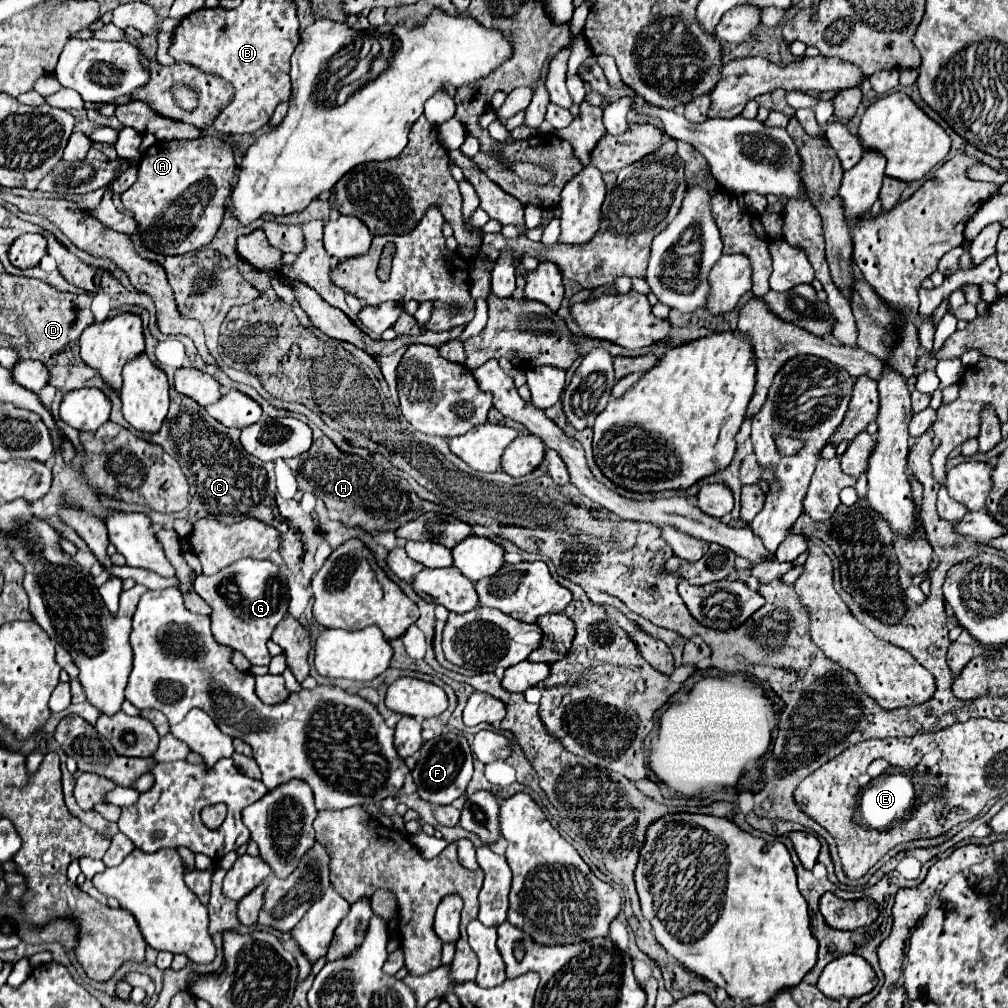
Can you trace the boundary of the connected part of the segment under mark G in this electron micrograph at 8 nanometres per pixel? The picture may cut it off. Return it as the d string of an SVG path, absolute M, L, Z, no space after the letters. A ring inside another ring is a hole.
M243 558L217 574L197 576L193 588L213 608L211 632L215 642L239 650L251 664L269 666L271 656L265 644L281 618L287 616L289 606L289 588L281 566L271 560Z

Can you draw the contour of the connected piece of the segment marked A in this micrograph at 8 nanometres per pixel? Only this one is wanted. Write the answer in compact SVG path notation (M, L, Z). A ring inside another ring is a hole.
M215 136L199 140L155 142L139 160L137 182L121 194L123 206L133 214L141 242L163 256L187 254L203 248L217 234L235 176L235 158L227 142Z

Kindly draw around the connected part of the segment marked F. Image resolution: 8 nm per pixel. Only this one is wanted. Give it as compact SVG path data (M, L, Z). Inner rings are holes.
M449 732L449 734L437 736L437 738L425 742L419 750L417 766L413 768L411 776L415 780L419 796L425 802L435 804L435 806L451 804L453 800L457 800L459 796L465 794L465 788L473 776L473 754L471 754L467 740L457 732Z

